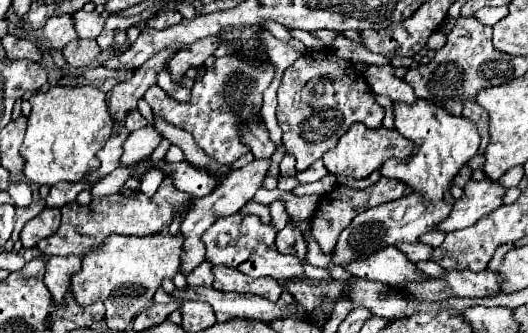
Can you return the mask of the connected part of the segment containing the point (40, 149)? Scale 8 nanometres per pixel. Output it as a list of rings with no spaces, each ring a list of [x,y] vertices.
[[[51,86],[47,92],[33,94],[29,102],[33,110],[21,146],[25,178],[49,186],[55,186],[57,182],[81,182],[99,166],[95,154],[111,138],[113,120],[109,116],[105,92],[95,86]]]

